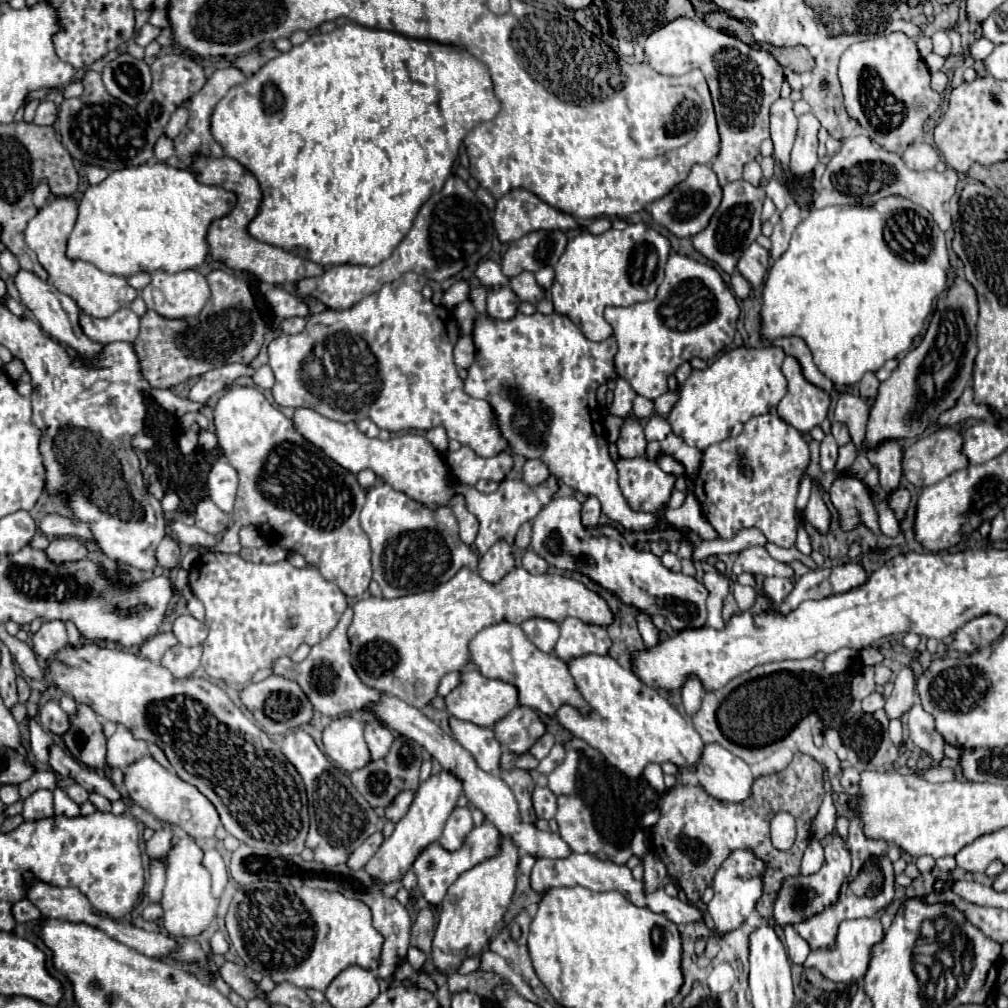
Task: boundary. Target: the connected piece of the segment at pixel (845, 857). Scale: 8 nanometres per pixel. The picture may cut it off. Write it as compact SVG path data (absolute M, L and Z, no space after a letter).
M835 834L831 838L831 842L825 846L825 864L821 866L819 872L811 874L811 876L801 876L797 874L795 878L785 878L783 886L777 894L775 900L775 922L783 928L783 926L797 926L799 922L805 922L807 918L811 918L811 914L819 914L819 910L825 910L827 906L835 904L839 900L839 892L841 886L845 882L845 878L851 872L851 858L849 852L843 844L843 840Z

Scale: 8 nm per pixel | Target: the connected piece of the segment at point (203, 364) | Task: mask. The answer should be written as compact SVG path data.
M213 270L207 282L211 298L197 316L169 320L149 310L141 318L141 332L133 348L141 364L141 374L151 386L171 388L229 362L249 364L259 354L267 326L255 308L249 286L223 270Z

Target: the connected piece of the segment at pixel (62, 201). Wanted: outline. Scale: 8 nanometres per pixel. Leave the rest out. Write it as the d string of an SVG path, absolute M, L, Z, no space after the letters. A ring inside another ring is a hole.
M55 198L53 202L45 204L37 212L37 216L27 224L25 242L37 254L39 264L47 270L49 282L63 294L71 296L83 314L93 316L93 318L109 318L117 310L127 308L137 298L139 292L133 286L129 286L127 278L123 276L105 274L89 262L69 260L65 256L67 238L71 234L71 228L75 226L75 218L77 218L77 202L73 198Z

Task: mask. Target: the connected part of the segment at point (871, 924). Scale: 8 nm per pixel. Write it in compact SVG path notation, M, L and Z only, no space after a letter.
M861 918L861 920L845 920L839 926L837 948L835 950L815 950L803 962L803 968L817 968L827 980L833 982L855 982L865 976L865 970L871 960L871 948L883 940L883 926L879 918Z

